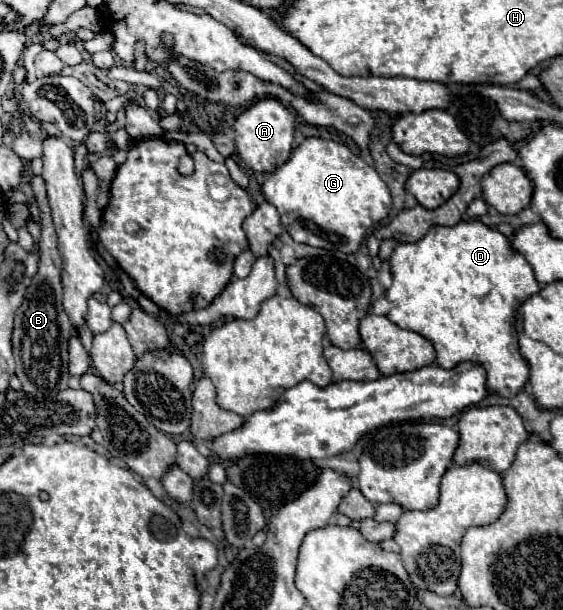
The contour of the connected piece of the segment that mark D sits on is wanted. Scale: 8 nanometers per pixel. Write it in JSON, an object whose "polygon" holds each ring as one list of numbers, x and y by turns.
{"polygon":[[461,220,455,226,437,224,429,228,423,240,413,244,401,242,389,258,389,270,393,276,393,284,385,294,391,302,389,320,429,338,437,350,437,364,441,368,453,368,465,360,481,362,487,370,487,388,507,398,525,386,529,380,529,364,519,352,515,320,519,304,531,294,537,294,541,286,533,276,533,268,511,246,509,238,479,220]]}

